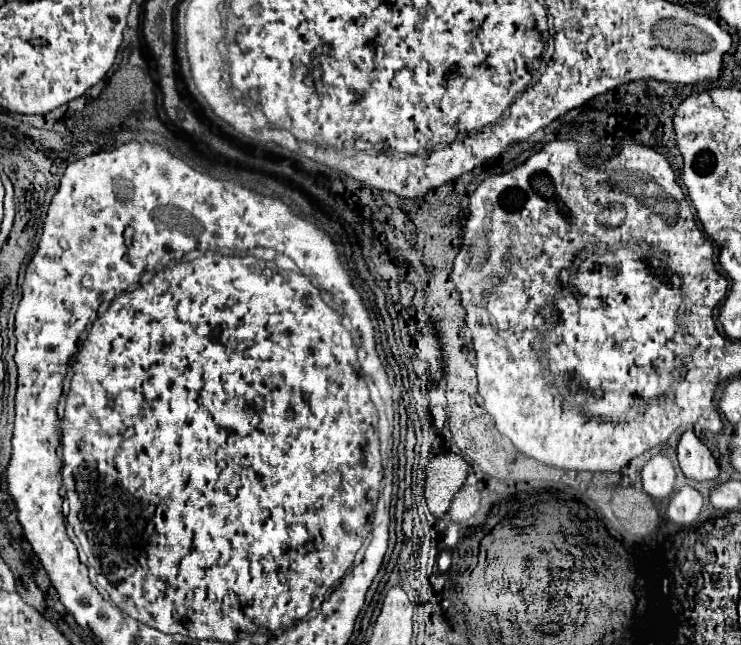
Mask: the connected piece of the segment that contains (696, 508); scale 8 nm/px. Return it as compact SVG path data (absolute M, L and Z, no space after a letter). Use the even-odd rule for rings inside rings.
M682 487L670 497L666 513L674 525L686 527L696 521L696 517L702 513L702 509L704 509L702 495L692 487Z

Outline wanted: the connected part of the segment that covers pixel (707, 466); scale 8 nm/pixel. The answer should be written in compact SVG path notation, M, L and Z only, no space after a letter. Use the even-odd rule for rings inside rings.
M686 431L676 447L682 473L694 481L712 481L720 475L720 467L708 447L692 433Z

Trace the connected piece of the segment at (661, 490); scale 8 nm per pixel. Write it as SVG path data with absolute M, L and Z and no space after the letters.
M654 455L640 471L642 487L654 499L668 499L674 493L674 467L668 457Z

